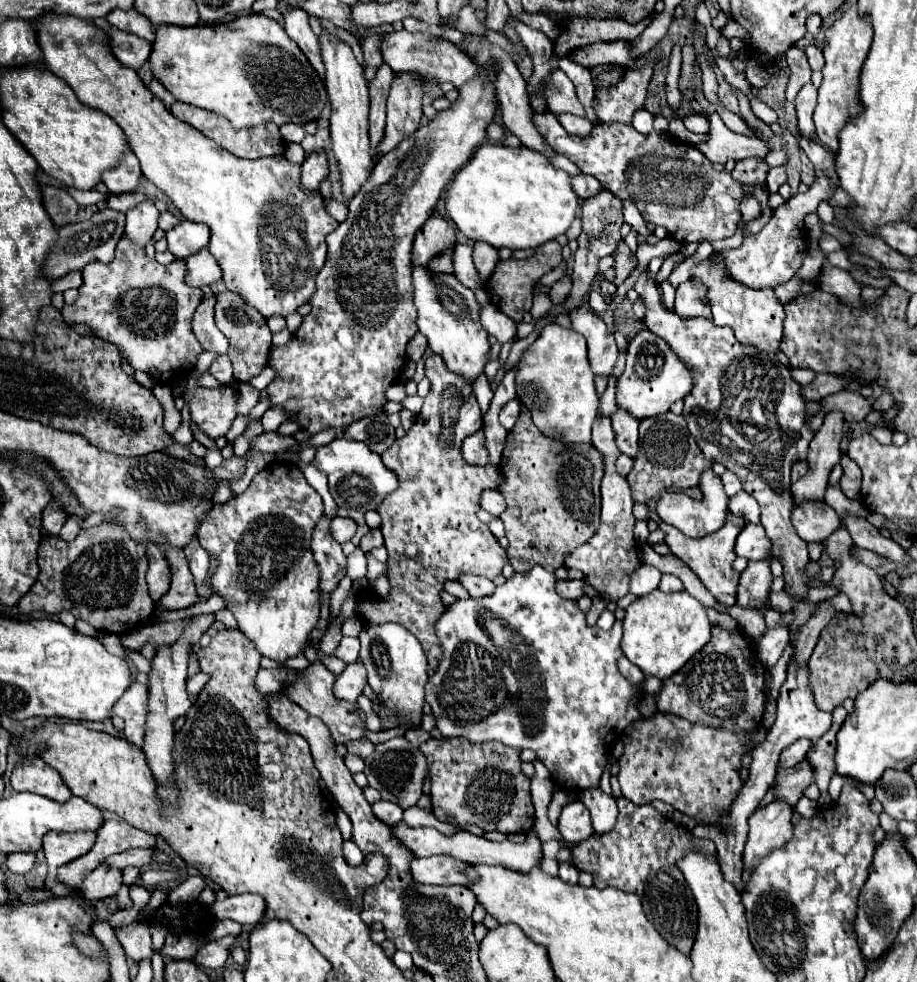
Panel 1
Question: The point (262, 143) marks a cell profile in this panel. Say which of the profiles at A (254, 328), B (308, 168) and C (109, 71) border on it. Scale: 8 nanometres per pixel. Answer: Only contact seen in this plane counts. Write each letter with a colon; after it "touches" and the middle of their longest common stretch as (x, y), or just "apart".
A: apart
B: apart
C: touches (217, 143)

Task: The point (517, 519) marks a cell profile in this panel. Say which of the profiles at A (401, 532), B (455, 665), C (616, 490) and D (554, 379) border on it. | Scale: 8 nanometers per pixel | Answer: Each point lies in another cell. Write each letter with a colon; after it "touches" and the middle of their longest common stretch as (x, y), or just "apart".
A: touches (503, 477)
B: touches (533, 567)
C: touches (581, 545)
D: touches (548, 436)

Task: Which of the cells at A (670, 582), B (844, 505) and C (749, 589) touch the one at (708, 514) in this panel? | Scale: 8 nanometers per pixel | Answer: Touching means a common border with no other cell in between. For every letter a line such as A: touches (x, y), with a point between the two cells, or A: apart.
A: apart
B: apart
C: apart

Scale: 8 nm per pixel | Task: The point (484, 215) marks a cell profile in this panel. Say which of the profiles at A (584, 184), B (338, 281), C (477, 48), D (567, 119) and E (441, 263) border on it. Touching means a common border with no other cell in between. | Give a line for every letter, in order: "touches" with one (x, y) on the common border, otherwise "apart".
A: touches (574, 190)
B: touches (464, 164)
C: touches (537, 151)
D: apart
E: apart

